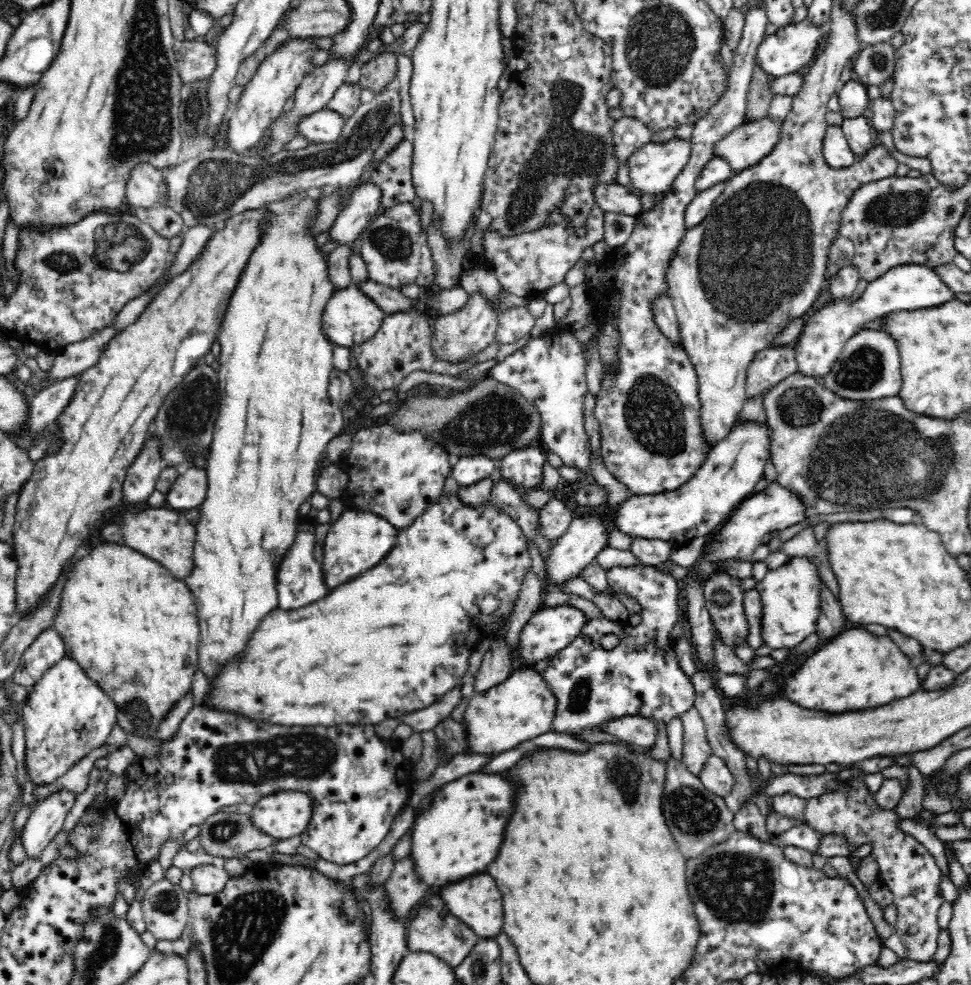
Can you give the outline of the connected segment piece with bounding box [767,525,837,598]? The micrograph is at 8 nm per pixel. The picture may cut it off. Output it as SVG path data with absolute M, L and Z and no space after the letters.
M810 525L786 542L781 542L778 537L774 537L767 545L770 551L784 552L790 557L809 558L819 572L819 578L834 591L837 598L837 582L826 558L825 545L816 540Z

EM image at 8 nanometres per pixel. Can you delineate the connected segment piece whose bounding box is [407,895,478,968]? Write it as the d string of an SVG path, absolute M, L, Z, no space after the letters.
M429 895L413 918L408 928L407 945L410 951L428 951L436 953L448 964L458 966L466 958L470 949L477 943L478 936L464 924L457 916L446 911L444 899L441 896L432 898Z

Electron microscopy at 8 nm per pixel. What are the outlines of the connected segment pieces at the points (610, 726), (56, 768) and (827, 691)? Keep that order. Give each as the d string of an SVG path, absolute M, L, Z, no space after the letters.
M640 713L606 719L599 724L599 731L639 746L649 746L651 749L656 744L658 734L654 720Z
M65 656L47 670L32 686L30 695L20 707L26 746L26 775L32 786L40 788L54 784L92 750L106 744L117 720L117 712L114 701L84 674L75 660Z
M864 628L844 630L838 638L806 658L794 672L789 669L781 683L784 688L780 694L784 694L788 702L832 714L884 706L898 698L912 696L921 688L916 663L898 650L888 635L876 635Z

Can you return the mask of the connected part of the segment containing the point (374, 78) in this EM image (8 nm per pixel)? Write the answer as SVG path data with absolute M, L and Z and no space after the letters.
M391 52L372 58L361 67L360 85L364 90L380 94L388 85L397 83L398 62Z

